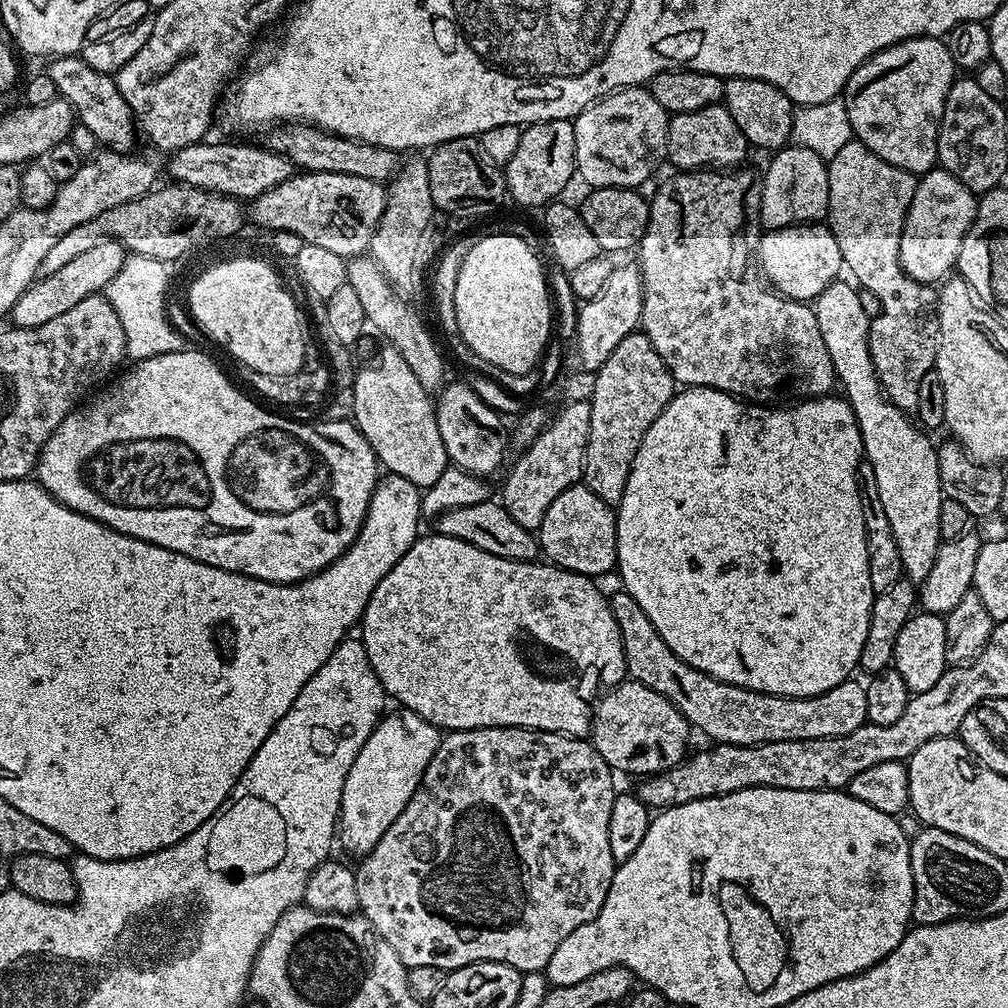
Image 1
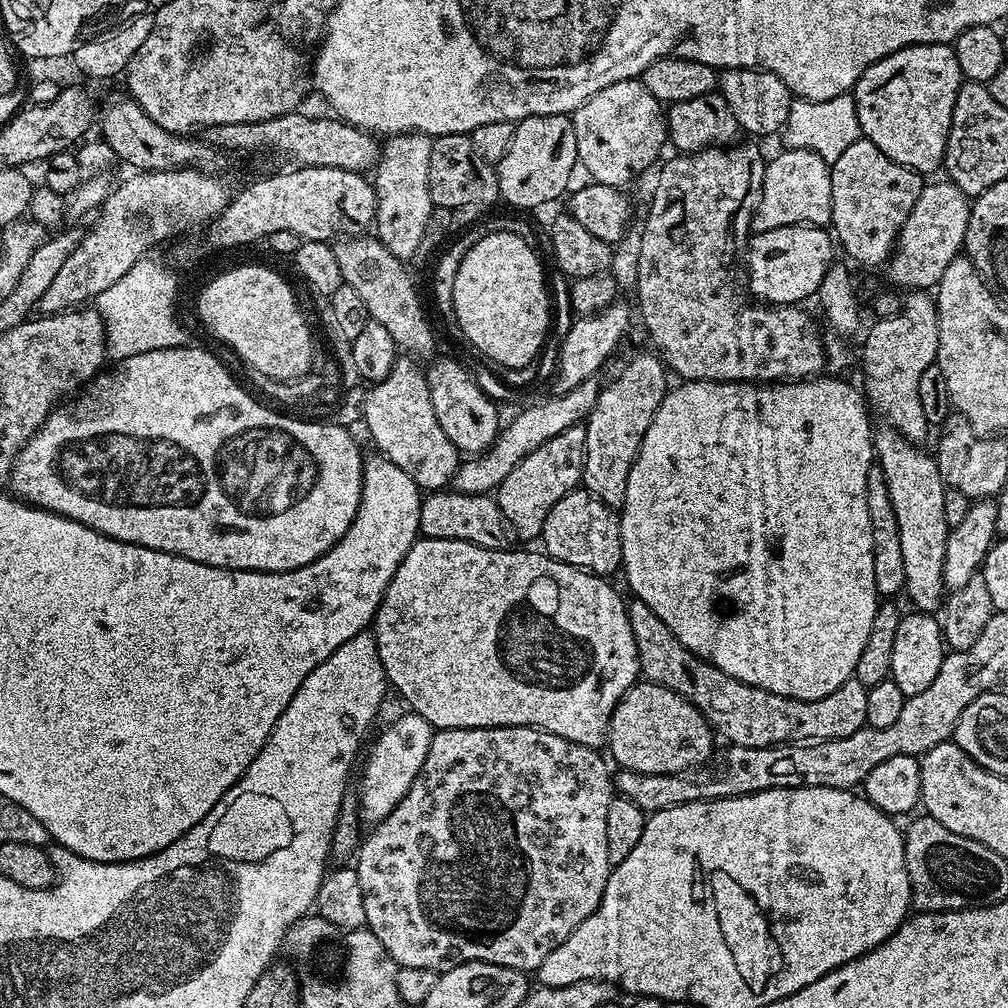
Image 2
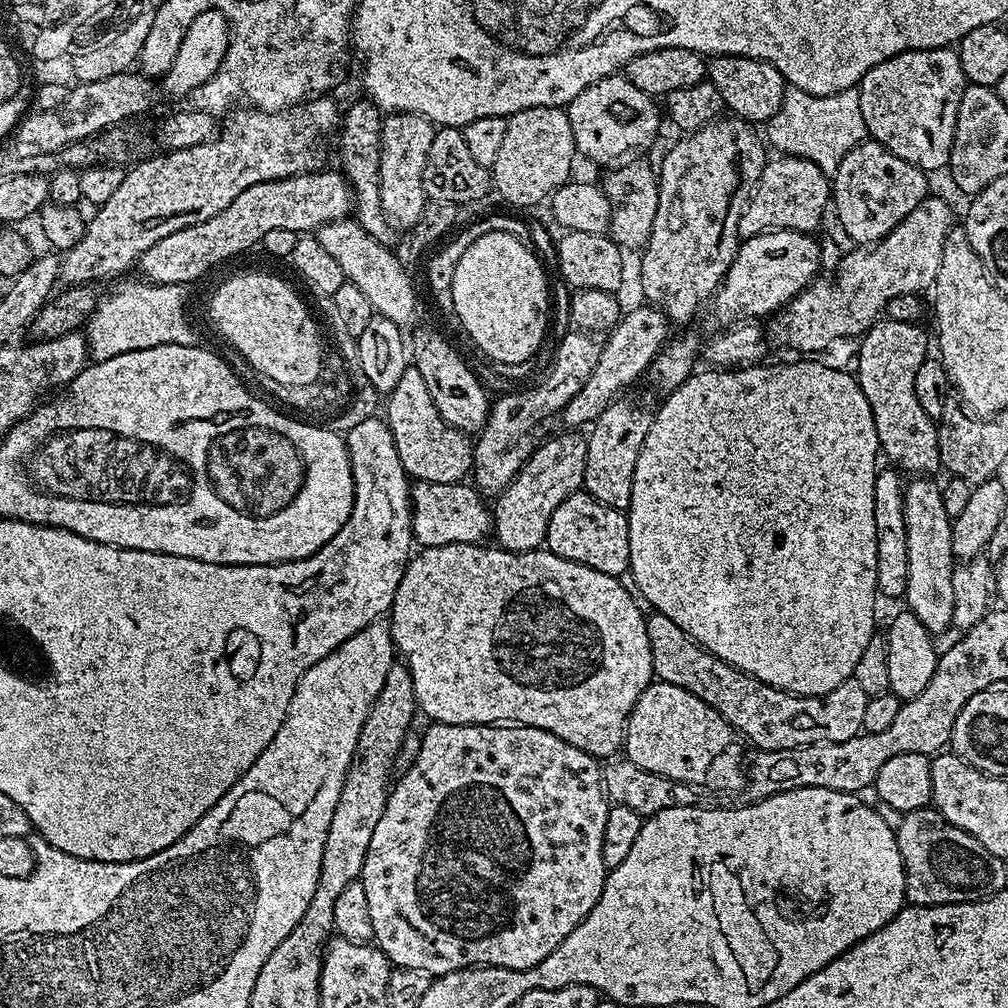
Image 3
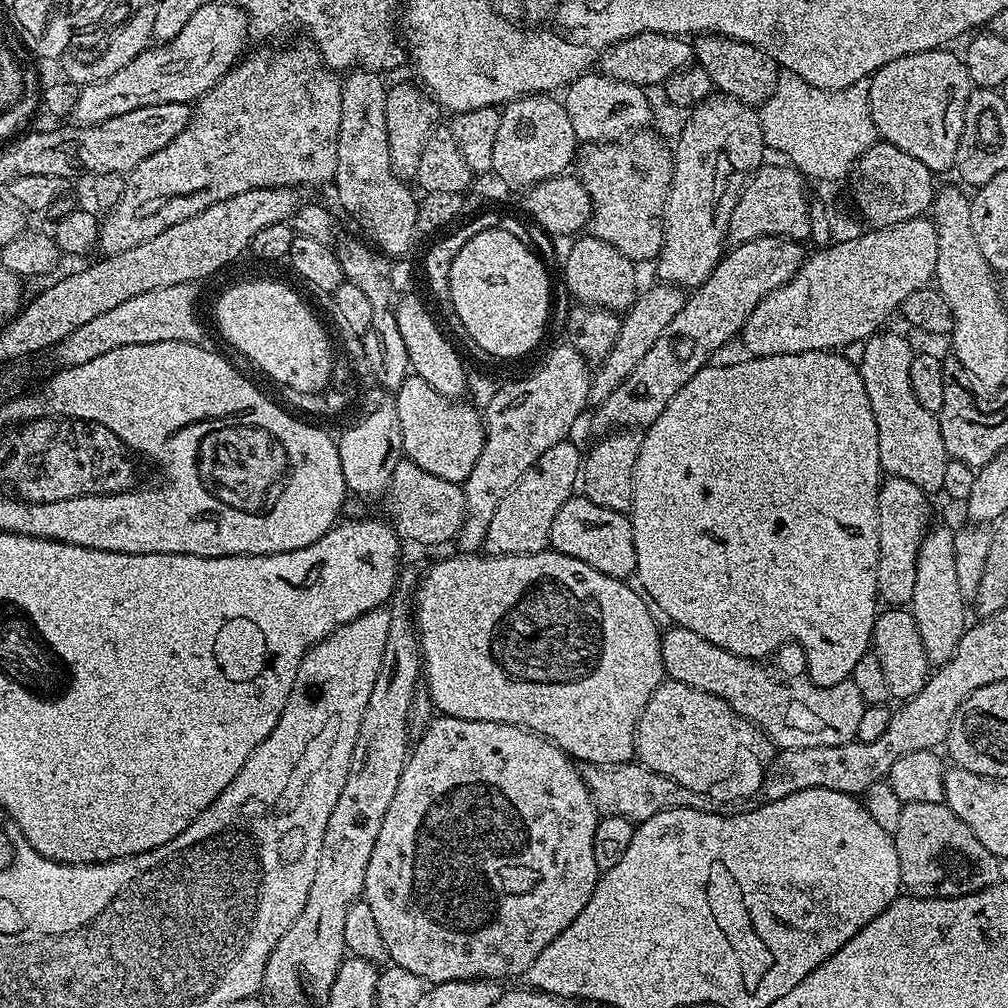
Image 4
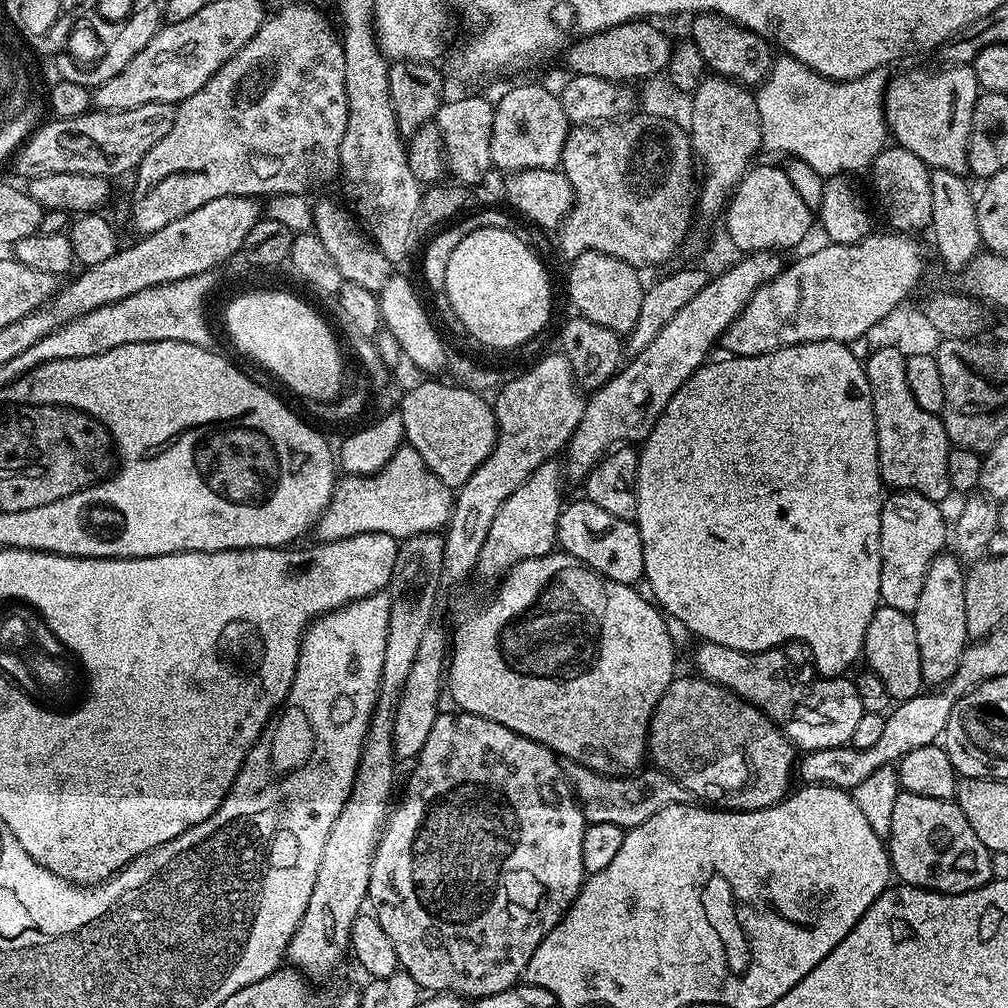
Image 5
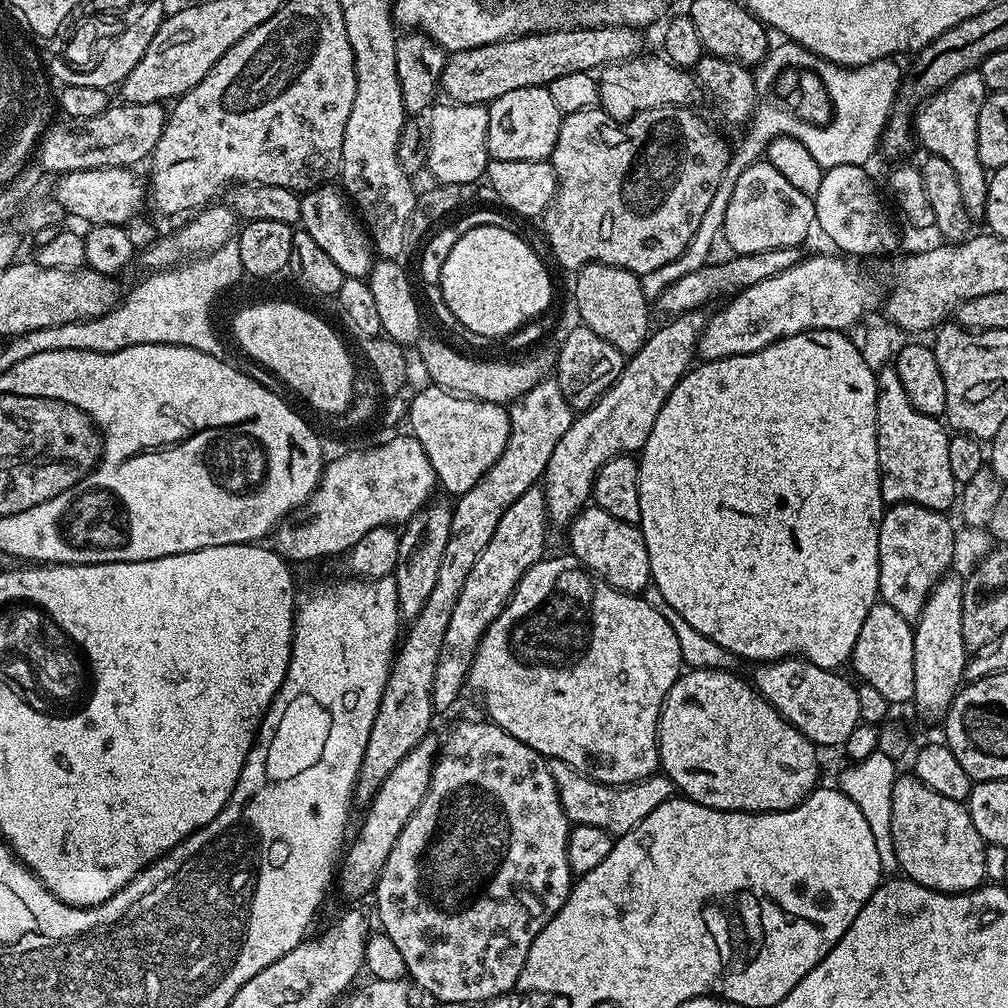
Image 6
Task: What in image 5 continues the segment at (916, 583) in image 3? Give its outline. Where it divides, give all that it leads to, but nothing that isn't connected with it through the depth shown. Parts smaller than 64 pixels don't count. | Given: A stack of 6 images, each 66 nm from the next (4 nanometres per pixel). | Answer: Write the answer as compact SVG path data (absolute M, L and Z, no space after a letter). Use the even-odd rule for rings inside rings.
M951 551L941 552L934 558L934 562L930 562L930 570L926 570L926 582L922 582L918 606L910 613L914 634L918 634L918 654L925 685L947 684L958 670L958 662L962 662L964 649L970 643L966 630L965 573L965 565Z

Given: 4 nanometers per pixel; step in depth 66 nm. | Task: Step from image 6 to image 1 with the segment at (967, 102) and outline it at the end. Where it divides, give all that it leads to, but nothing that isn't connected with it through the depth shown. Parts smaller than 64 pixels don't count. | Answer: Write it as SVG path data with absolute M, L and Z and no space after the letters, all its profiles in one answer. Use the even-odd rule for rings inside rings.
M934 36L903 40L874 54L854 70L842 93L853 137L902 170L931 172L938 164L936 151L946 94L957 76L947 43Z

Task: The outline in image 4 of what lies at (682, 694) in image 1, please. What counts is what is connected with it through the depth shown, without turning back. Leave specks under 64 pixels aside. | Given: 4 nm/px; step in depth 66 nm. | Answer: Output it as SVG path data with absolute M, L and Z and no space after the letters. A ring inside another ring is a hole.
M679 626L669 629L660 637L665 677L722 698L722 702L759 728L777 749L838 746L856 739L858 722L866 707L862 694L858 694L858 686L849 678L834 686L819 688L805 678L806 661L800 644L780 645L768 662L772 664L768 664L730 654L730 650L714 646L714 642L706 642L706 638L694 634L694 630Z

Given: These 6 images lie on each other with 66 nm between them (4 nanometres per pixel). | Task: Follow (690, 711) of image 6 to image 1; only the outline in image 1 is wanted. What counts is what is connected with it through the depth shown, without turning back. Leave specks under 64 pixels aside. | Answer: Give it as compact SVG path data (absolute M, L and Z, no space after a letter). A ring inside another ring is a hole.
M631 678L611 685L605 692L594 704L590 742L613 773L629 772L635 778L655 776L685 759L689 751L688 719L662 694Z

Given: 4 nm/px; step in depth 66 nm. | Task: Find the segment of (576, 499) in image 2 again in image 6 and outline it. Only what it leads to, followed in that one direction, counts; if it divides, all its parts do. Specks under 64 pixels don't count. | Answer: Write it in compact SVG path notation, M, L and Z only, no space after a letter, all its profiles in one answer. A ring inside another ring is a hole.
M589 506L573 518L566 535L572 543L573 554L577 556L575 559L593 576L605 580L619 592L640 594L651 581L650 554L637 525L618 522L618 518L610 518L606 510Z

